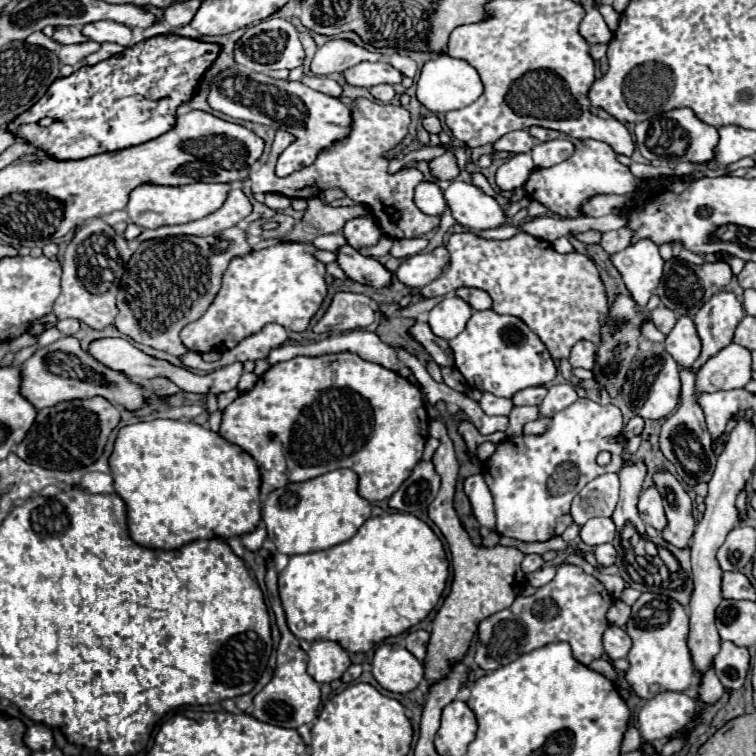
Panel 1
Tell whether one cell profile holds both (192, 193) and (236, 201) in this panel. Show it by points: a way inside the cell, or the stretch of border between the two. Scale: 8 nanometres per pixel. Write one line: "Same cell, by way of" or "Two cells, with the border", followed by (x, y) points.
Two cells, with the border (205, 216), (209, 216), (209, 214), (219, 210), (225, 204), (225, 200), (227, 200), (227, 196), (232, 189)

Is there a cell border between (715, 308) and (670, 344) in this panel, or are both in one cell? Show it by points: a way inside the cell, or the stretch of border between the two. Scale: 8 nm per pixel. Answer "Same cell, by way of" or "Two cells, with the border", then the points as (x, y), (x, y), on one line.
Two cells, with the border (693, 365), (695, 363), (695, 360), (697, 360), (697, 358), (699, 357), (702, 348), (702, 342), (700, 341), (694, 323), (694, 319)

